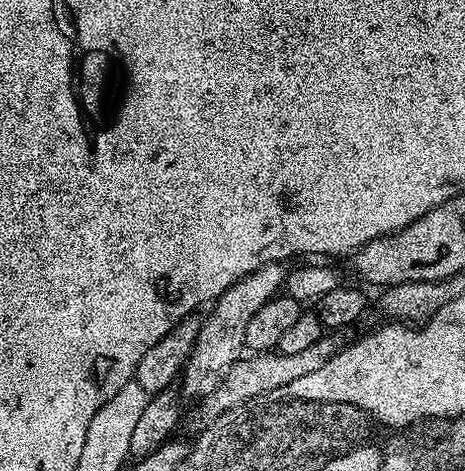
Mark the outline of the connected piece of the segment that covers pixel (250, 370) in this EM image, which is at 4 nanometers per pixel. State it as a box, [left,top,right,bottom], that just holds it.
[207,335,342,417]

